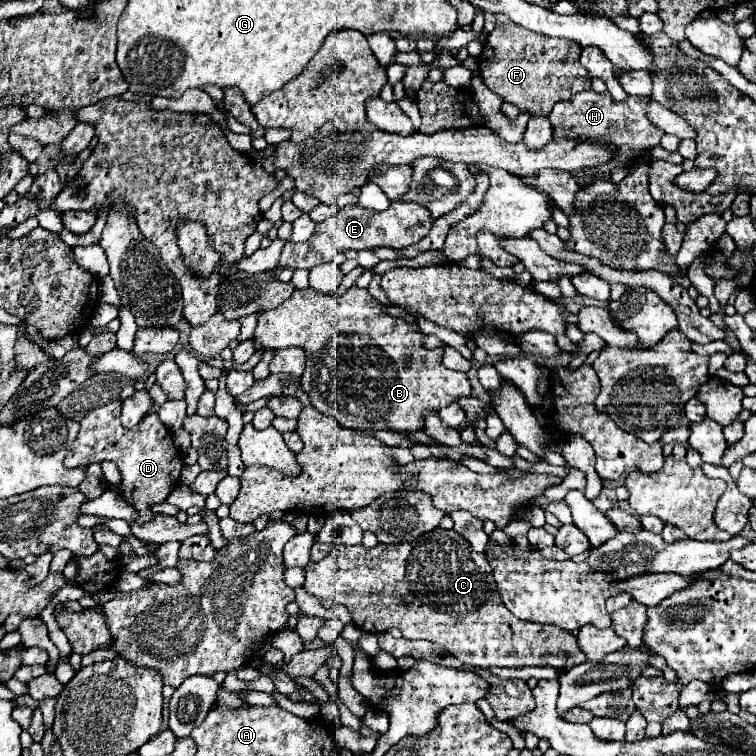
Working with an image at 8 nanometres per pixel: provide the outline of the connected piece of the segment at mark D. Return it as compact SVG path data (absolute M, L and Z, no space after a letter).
M113 400L89 412L89 416L81 420L79 434L65 456L65 466L77 468L77 466L89 466L91 462L103 462L103 460L115 462L119 472L123 474L123 480L117 486L113 486L113 490L139 510L139 520L137 520L139 524L151 522L157 514L153 514L149 506L167 500L173 486L179 484L183 462L181 458L177 458L177 448L173 446L171 432L165 428L165 424L159 420L157 414L147 414L137 424L137 428L131 430L123 428L119 416L121 416L121 400Z

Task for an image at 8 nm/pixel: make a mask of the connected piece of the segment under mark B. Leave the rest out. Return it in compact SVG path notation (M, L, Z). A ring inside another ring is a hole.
M355 284L343 296L323 296L313 288L295 290L285 304L259 316L253 338L257 338L265 348L301 346L307 354L307 366L301 376L303 392L309 394L311 406L315 406L323 414L337 418L339 424L345 428L373 432L415 432L421 430L421 412L425 412L425 408L441 410L461 396L471 396L471 386L465 372L449 370L441 362L445 342L433 352L427 350L423 346L423 332L417 324L409 324L407 320L395 316L387 318L385 308L367 289L359 288Z

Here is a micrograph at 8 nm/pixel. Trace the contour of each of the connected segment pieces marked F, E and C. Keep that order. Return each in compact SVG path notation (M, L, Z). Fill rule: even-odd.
M497 14L495 30L489 34L479 56L479 70L489 90L499 94L505 102L513 102L519 110L527 110L529 114L541 112L547 116L557 100L571 98L575 92L591 88L591 78L579 64L581 50L577 42L541 36Z
M391 202L387 210L383 212L375 212L375 210L367 210L361 206L345 206L339 208L329 220L317 224L313 236L303 242L303 244L295 244L295 242L285 242L285 248L281 252L279 264L273 270L267 270L269 280L277 278L277 274L285 268L313 268L321 262L331 262L335 258L335 254L345 252L345 250L371 250L371 248L393 248L393 250L403 250L411 244L417 244L419 240L423 240L429 230L431 230L433 220L429 220L429 212L425 212L425 208L421 208L419 204L405 204L405 202Z
M435 528L433 532L425 534L423 540L419 542L404 542L401 544L377 544L374 548L365 548L361 544L357 546L333 546L331 554L327 558L323 558L321 562L309 562L307 568L305 568L305 584L303 588L317 596L321 600L321 604L325 606L331 606L331 600L335 604L343 604L349 612L351 612L351 618L353 618L353 624L363 630L363 632L371 632L371 634L379 634L379 632L385 632L389 628L399 628L403 632L403 638L407 640L429 640L433 644L439 644L441 648L445 648L447 652L451 652L455 658L459 658L461 662L465 664L471 664L471 666L479 666L479 668L491 668L491 666L505 666L505 668L523 668L523 666L549 666L549 668L555 668L559 672L567 672L569 668L585 662L585 654L581 652L581 646L577 644L577 638L573 638L571 632L563 630L563 628L557 628L557 626L549 626L549 624L529 624L529 622L521 622L517 620L507 608L505 604L501 602L501 596L497 592L497 584L491 576L491 566L485 558L485 554L477 554L473 552L471 544L463 538L463 536L457 536L455 530L441 530L441 528ZM399 600L409 600L409 606L401 606Z

